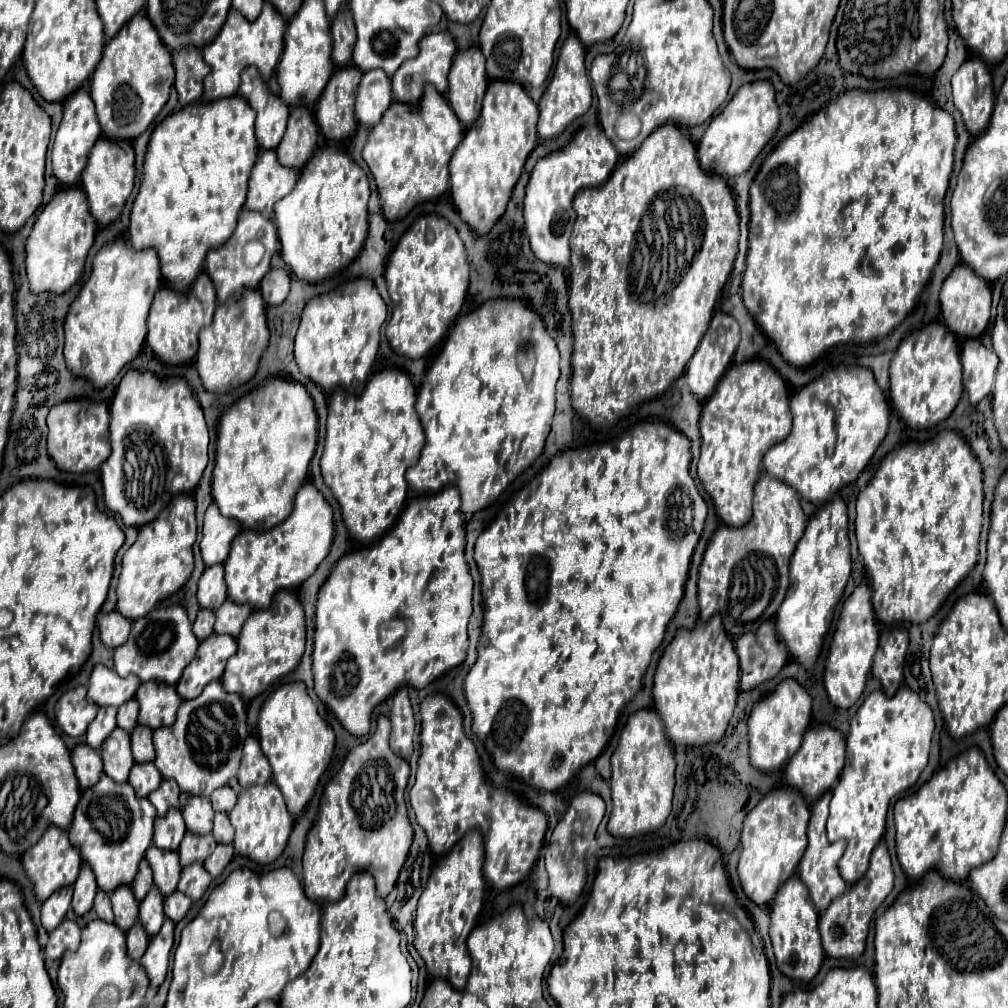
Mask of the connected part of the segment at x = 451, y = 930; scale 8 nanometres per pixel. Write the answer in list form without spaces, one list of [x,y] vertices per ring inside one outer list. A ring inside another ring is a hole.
[[[472,830],[434,868],[416,910],[414,946],[426,964],[426,972],[432,978],[448,980],[456,990],[462,990],[470,974],[470,954],[466,948],[466,940],[482,908],[482,896],[486,886],[482,876],[482,864],[482,836]]]

